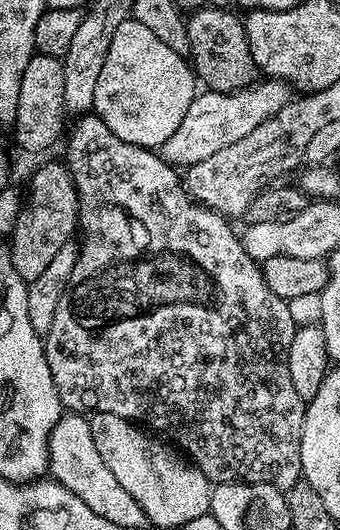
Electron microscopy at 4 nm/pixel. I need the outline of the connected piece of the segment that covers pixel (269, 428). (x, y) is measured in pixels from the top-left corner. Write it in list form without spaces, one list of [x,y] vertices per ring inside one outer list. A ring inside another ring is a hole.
[[[194,201],[140,202],[140,206],[144,206],[144,210],[136,210],[138,240],[134,240],[132,256],[112,260],[102,266],[106,262],[106,256],[102,254],[106,254],[108,240],[92,236],[79,239],[74,272],[70,272],[70,280],[62,292],[62,300],[58,300],[58,309],[54,311],[54,324],[50,324],[50,332],[44,338],[46,364],[50,364],[50,376],[54,376],[54,388],[58,388],[61,407],[68,412],[122,416],[129,422],[143,424],[153,431],[161,430],[156,432],[175,443],[213,484],[265,482],[285,492],[291,490],[293,484],[302,478],[302,424],[306,409],[305,399],[300,398],[298,392],[294,392],[288,367],[290,340],[294,340],[298,325],[298,319],[292,315],[293,307],[283,298],[274,296],[270,288],[266,288],[260,266],[244,251],[241,235],[232,231],[233,223],[223,214]]]

